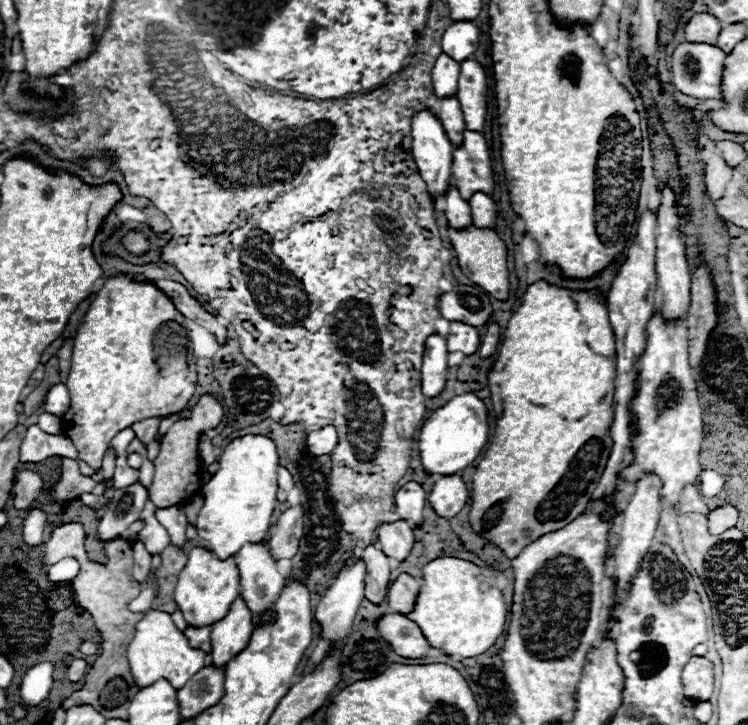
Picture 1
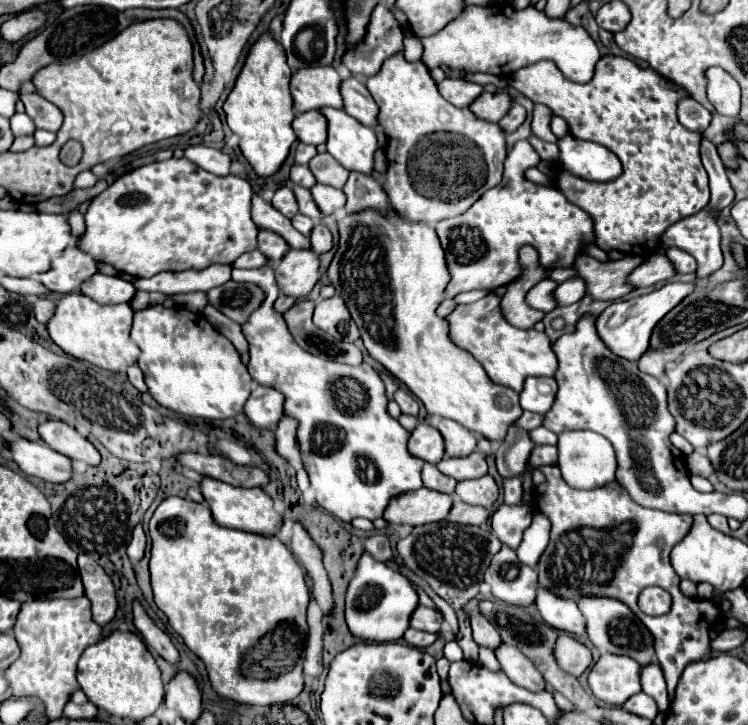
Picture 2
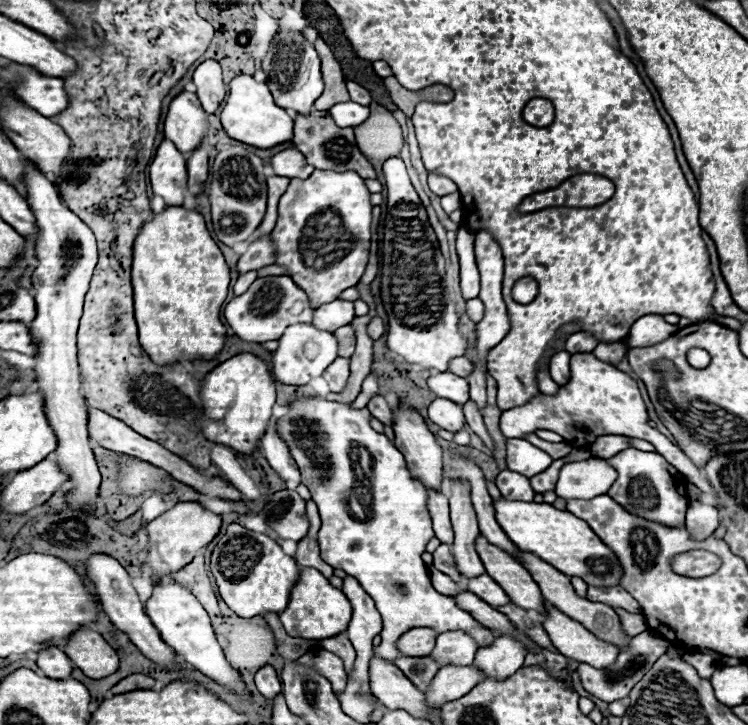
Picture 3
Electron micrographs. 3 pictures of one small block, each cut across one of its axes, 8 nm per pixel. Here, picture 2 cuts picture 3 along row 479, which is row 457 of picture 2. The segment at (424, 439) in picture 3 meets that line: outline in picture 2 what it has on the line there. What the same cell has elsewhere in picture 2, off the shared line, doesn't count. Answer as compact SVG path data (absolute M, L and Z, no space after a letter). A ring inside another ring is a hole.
M418 424L408 440L408 452L424 462L436 464L444 458L444 440L440 432L428 424Z

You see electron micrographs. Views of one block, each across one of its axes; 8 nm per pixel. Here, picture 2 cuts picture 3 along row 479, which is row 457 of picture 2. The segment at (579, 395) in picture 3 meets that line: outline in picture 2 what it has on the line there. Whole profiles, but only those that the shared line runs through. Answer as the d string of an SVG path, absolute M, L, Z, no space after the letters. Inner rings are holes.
M692 452L692 454L686 456L686 468L688 468L690 474L698 474L698 476L704 476L704 478L708 478L714 472L708 458L700 456L698 452Z

